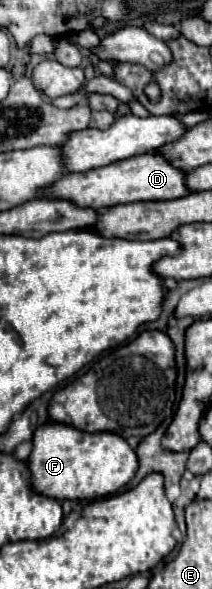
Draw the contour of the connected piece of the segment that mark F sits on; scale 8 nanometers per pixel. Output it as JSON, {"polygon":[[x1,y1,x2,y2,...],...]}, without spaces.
{"polygon":[[48,422,34,432,32,454,28,466,32,472,32,486,38,494,56,500,94,500,116,494,124,488,138,470,138,456,130,444,110,432,82,432,68,424]]}

